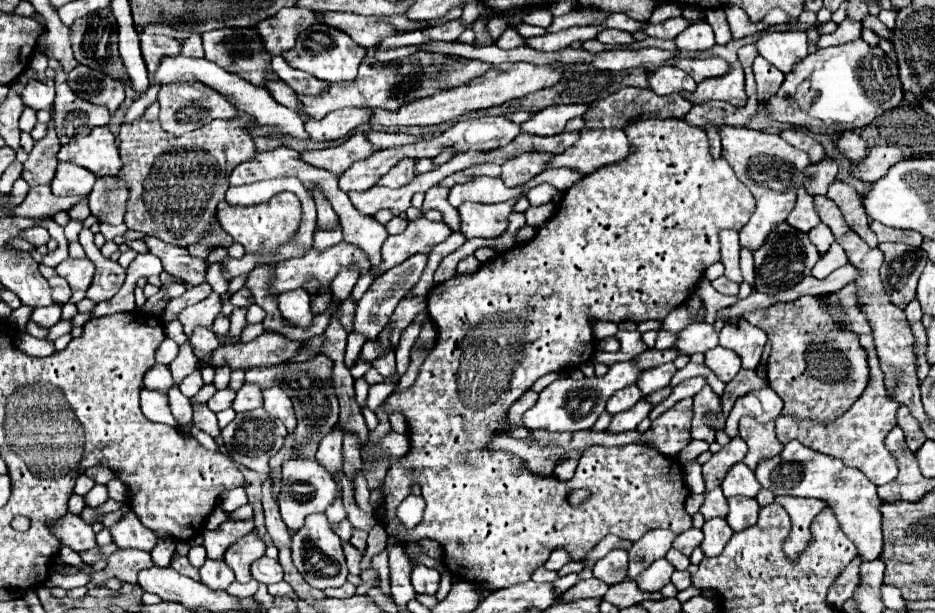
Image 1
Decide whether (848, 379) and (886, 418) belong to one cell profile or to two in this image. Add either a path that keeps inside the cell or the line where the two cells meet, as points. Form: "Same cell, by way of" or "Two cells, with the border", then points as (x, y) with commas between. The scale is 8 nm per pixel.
Two cells, with the border (814, 422), (820, 424), (833, 422), (836, 418), (844, 415), (866, 389), (870, 369), (866, 351), (859, 343), (859, 335)

